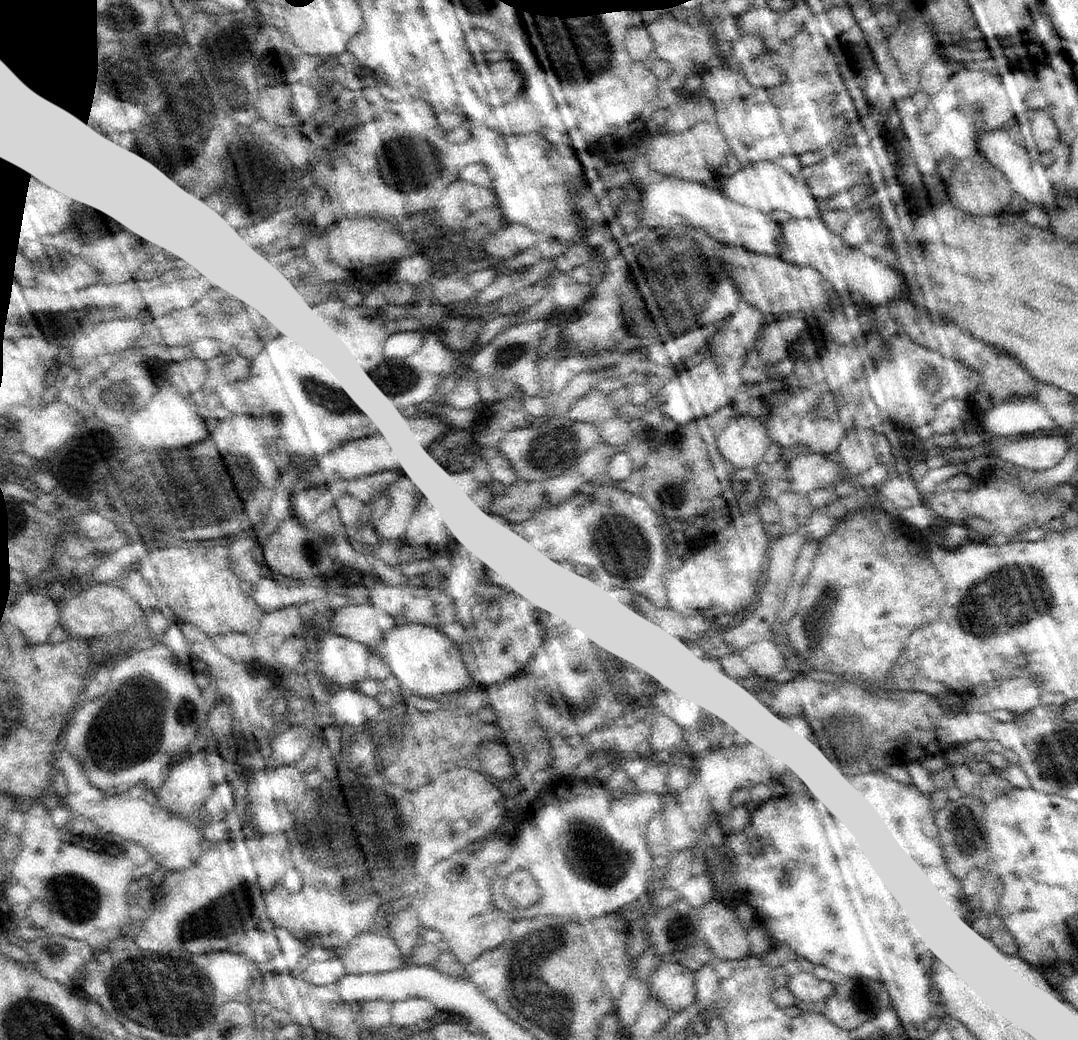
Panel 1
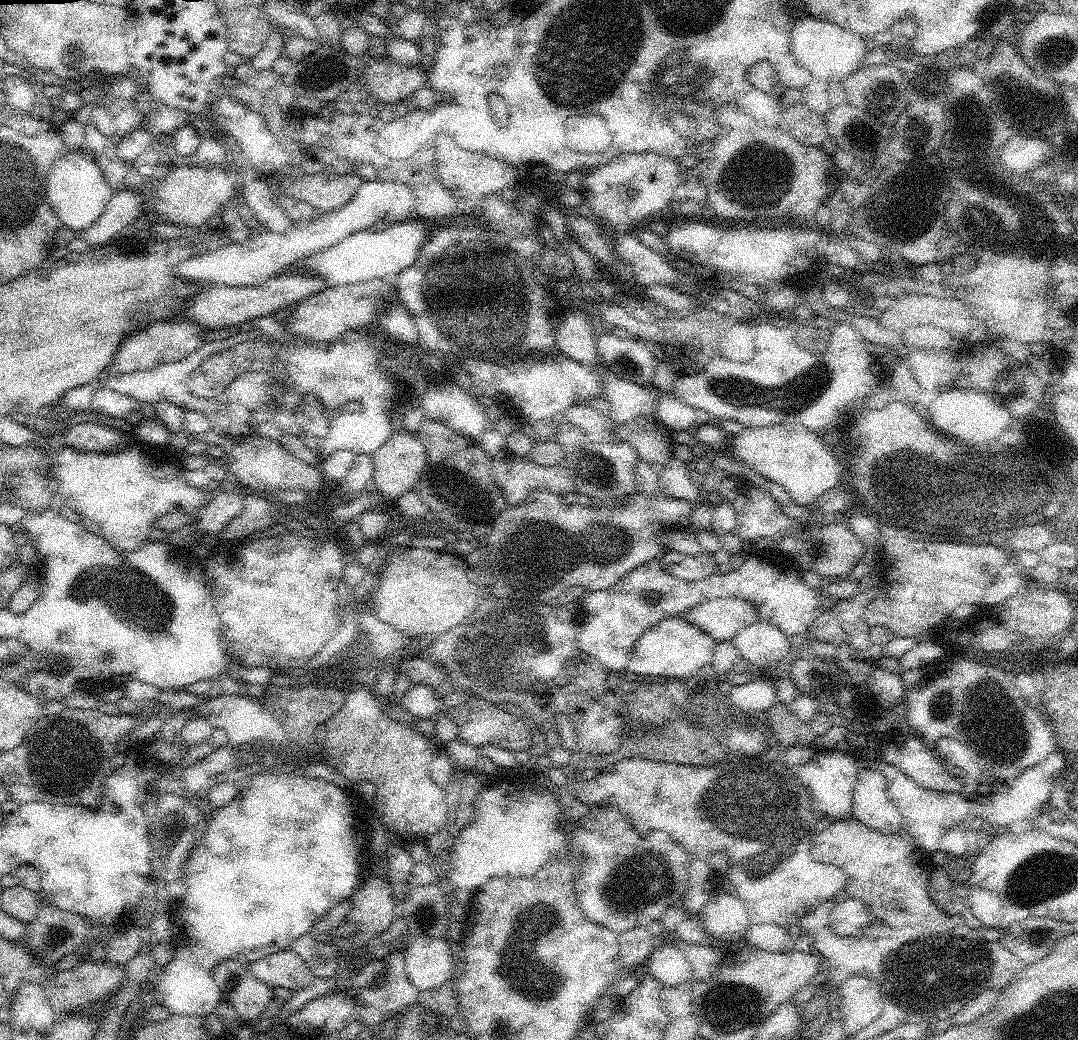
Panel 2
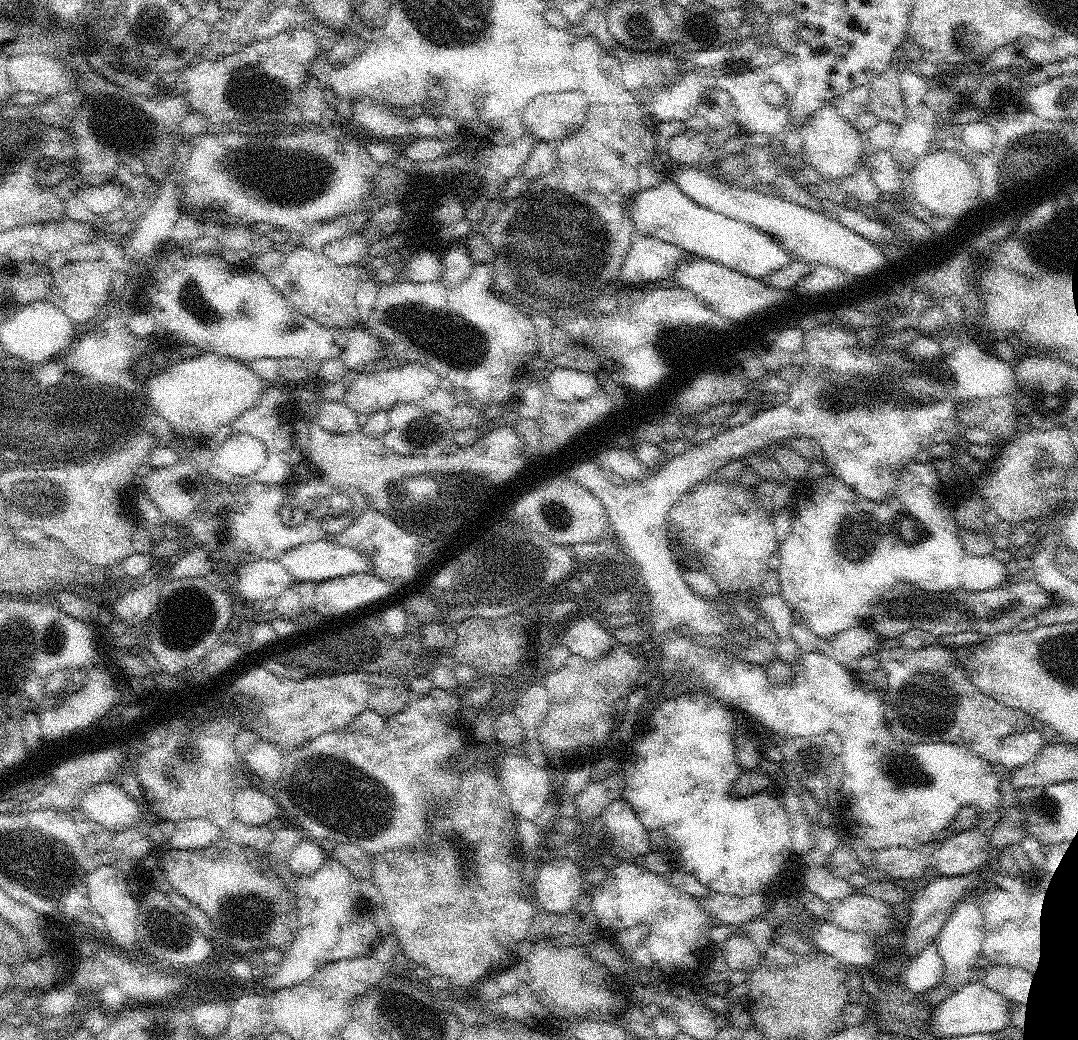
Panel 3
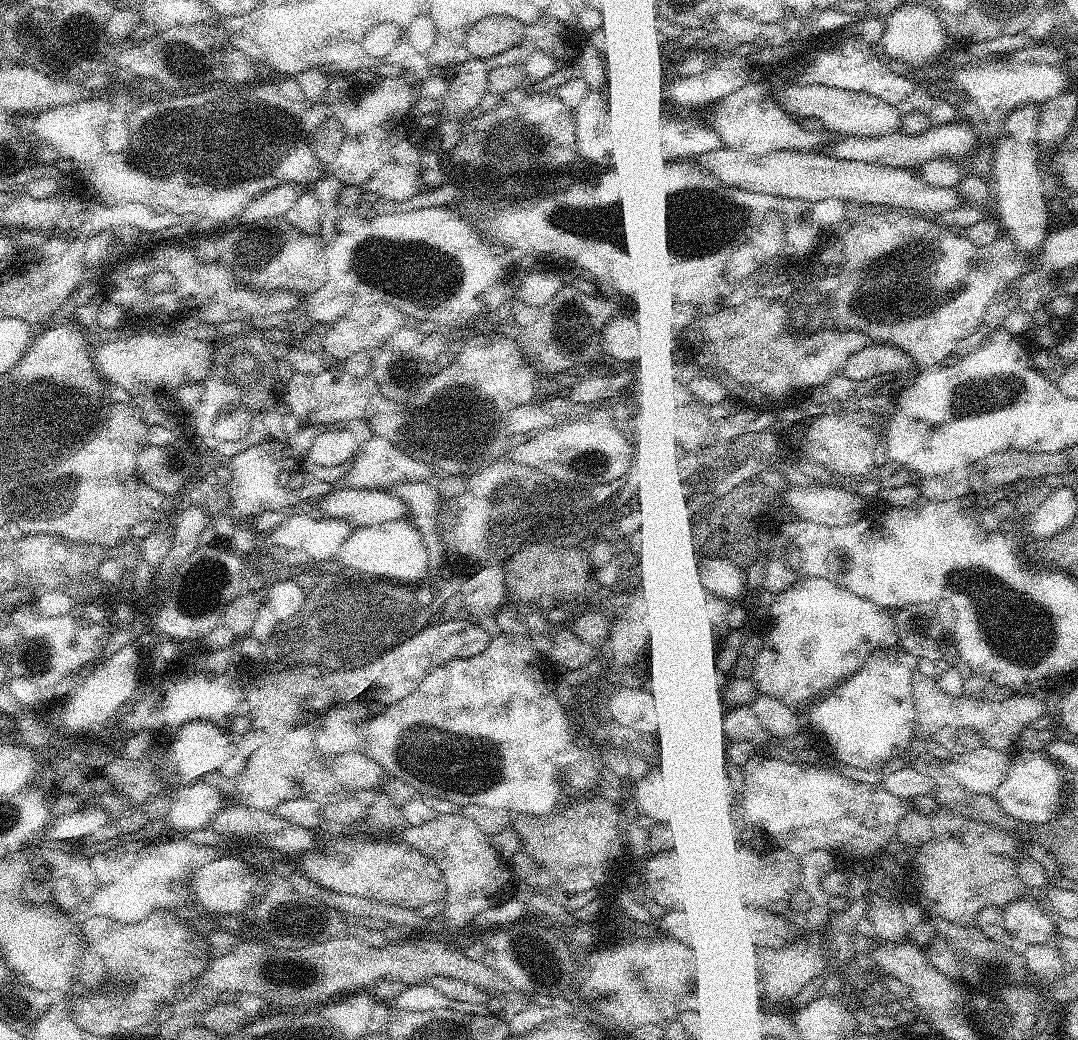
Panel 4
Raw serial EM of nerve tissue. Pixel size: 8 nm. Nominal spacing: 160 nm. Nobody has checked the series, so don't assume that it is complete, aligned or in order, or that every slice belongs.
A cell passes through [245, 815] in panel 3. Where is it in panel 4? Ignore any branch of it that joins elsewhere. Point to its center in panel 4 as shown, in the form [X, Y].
[361, 772]

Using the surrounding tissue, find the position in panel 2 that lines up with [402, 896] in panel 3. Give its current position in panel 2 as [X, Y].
[572, 982]

